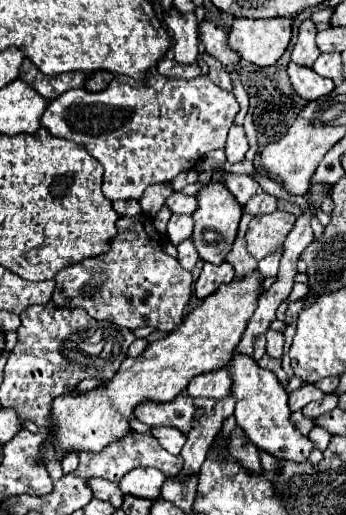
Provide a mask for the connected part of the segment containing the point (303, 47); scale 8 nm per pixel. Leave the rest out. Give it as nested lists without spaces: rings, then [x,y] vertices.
[[[303,20],[301,28],[299,28],[299,36],[297,36],[297,44],[293,46],[291,52],[291,60],[299,66],[313,66],[313,62],[317,60],[317,56],[321,54],[317,44],[315,44],[315,24],[311,20]]]

